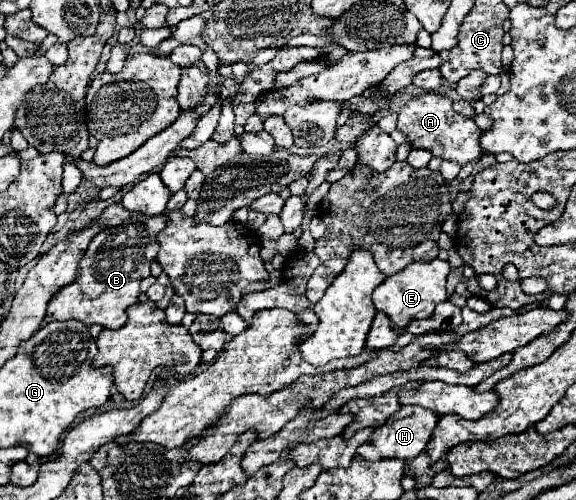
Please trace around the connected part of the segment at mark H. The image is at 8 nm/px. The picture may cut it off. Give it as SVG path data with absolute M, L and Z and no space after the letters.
M403 405L397 413L393 413L387 419L385 425L381 425L373 431L371 439L357 449L357 455L361 455L367 461L377 461L377 459L383 459L383 457L397 457L397 459L411 461L425 449L437 421L439 421L437 413L433 413L429 409L423 409L423 407L417 407L417 405Z

